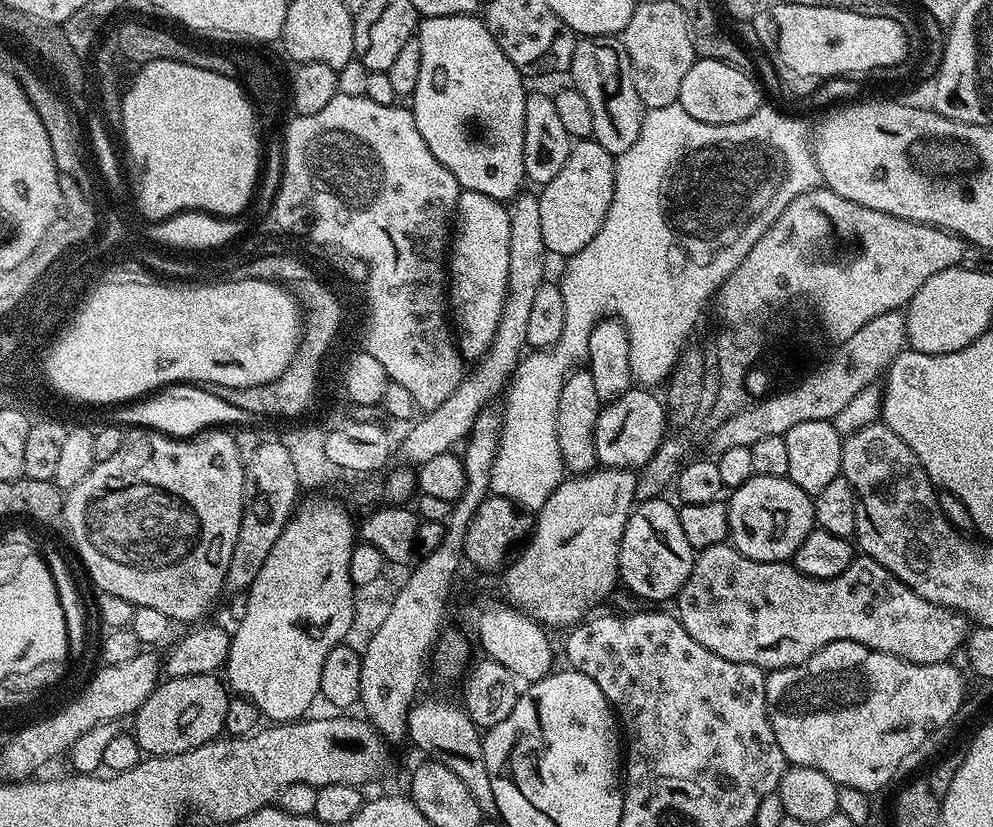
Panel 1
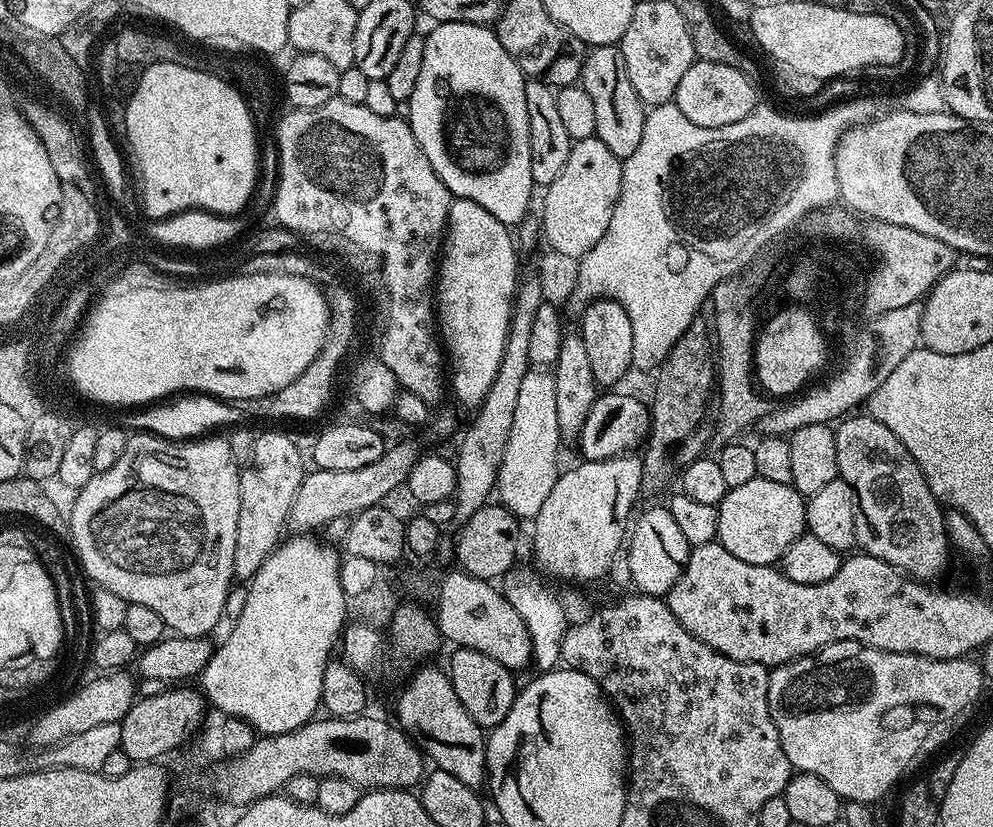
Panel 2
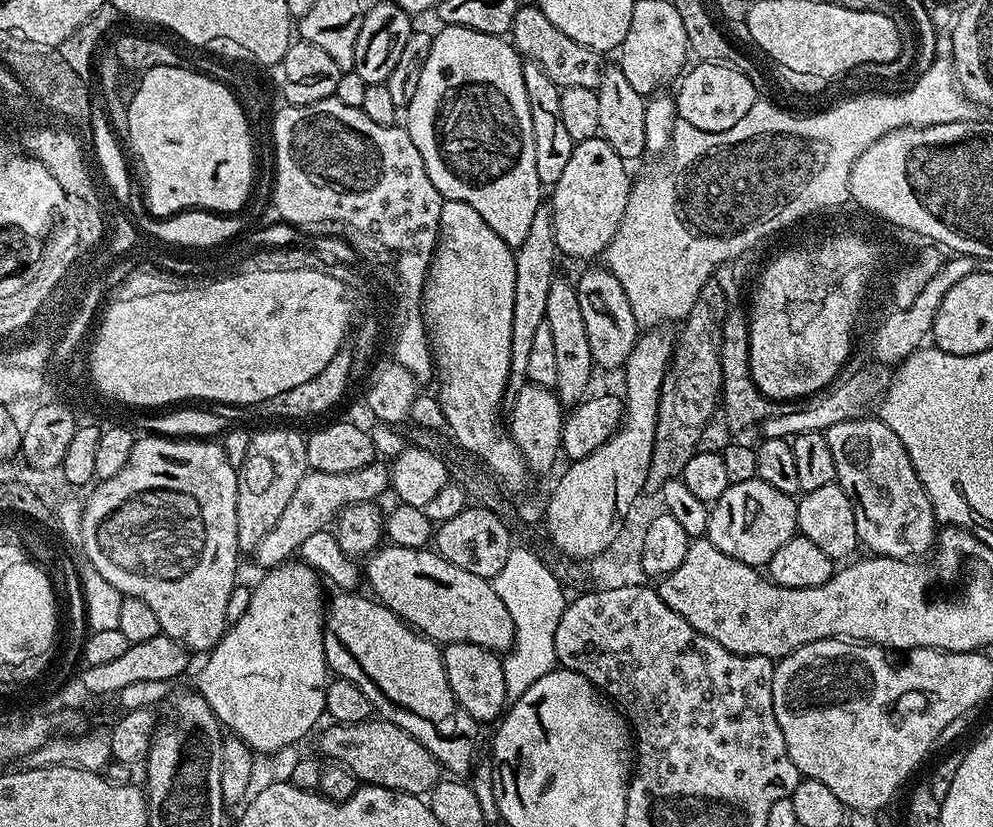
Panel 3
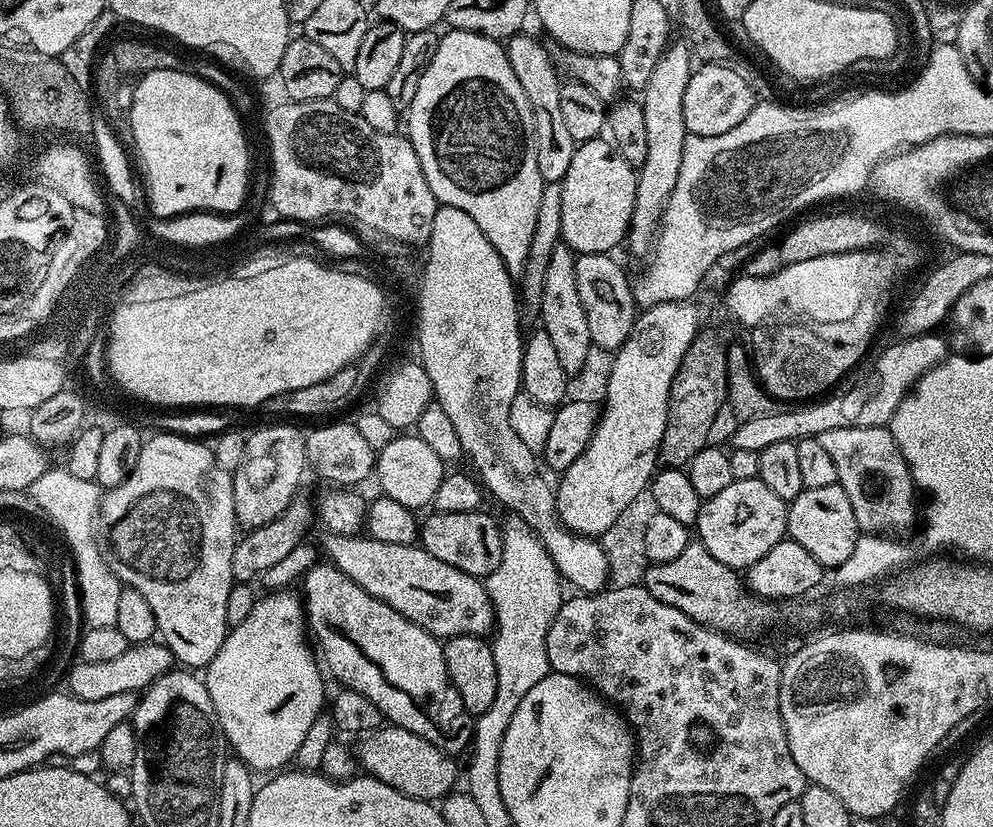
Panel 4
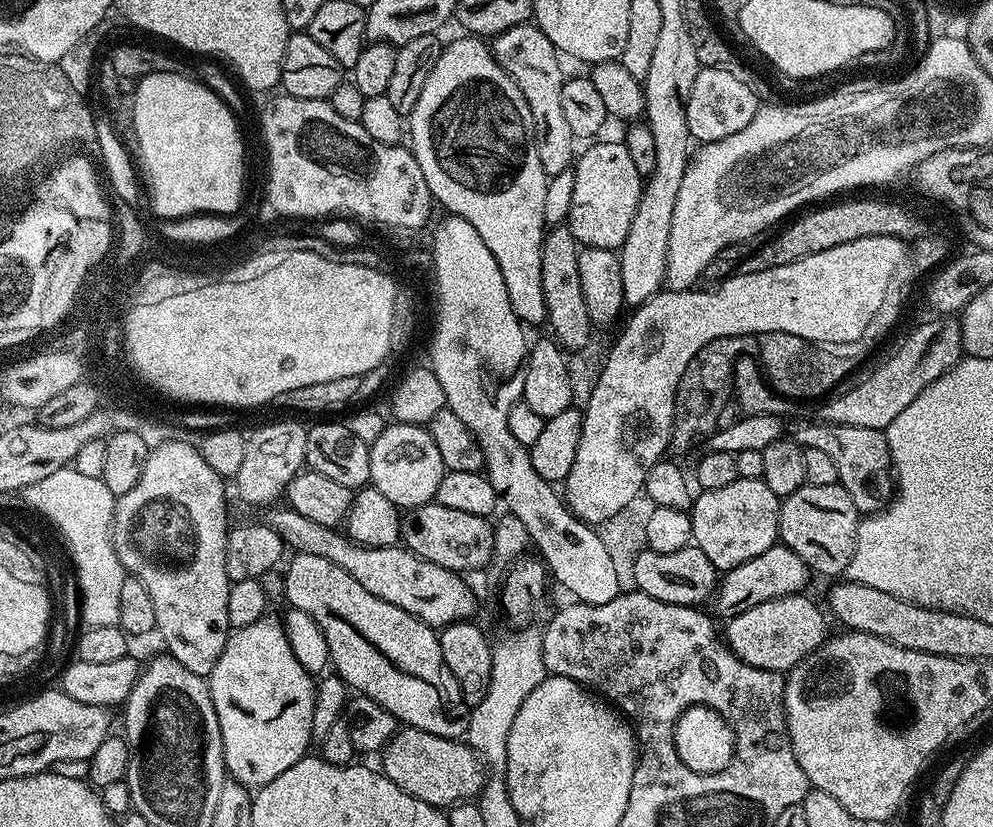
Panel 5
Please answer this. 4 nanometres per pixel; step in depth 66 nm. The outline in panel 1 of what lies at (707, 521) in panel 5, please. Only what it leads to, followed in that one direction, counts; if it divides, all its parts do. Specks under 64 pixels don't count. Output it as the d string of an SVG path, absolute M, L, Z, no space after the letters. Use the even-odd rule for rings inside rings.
M754 475L742 486L731 489L728 509L728 534L732 547L758 562L788 562L798 546L816 527L816 501L802 486L794 486L787 476L766 478Z

